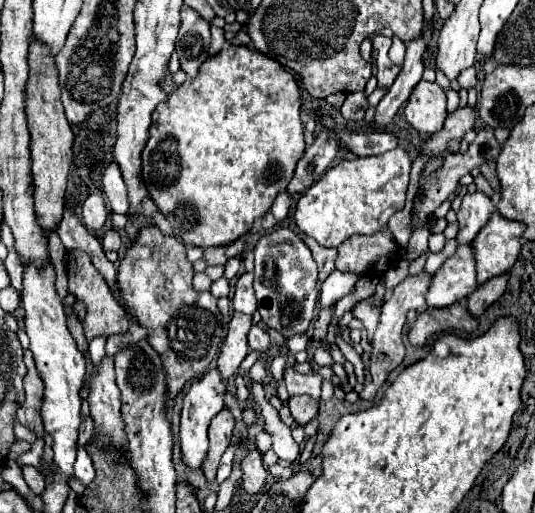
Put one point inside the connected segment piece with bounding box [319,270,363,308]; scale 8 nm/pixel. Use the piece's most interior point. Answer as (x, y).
(338, 284)

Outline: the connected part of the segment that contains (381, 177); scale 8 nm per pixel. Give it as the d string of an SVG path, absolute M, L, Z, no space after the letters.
M393 148L381 156L339 160L319 182L315 182L297 202L295 222L301 232L315 238L321 246L337 248L353 234L377 234L389 218L405 206L411 158L403 148Z

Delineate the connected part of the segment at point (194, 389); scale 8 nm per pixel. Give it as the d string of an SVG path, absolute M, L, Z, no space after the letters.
M217 370L207 372L201 380L193 382L189 392L183 398L183 410L181 410L181 460L187 468L201 472L203 470L203 460L207 458L207 446L209 446L209 438L207 438L207 428L211 418L223 410L225 402L225 384L221 380L221 374Z

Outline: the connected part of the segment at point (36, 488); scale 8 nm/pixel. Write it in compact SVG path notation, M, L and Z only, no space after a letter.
M23 468L23 478L35 494L41 494L45 490L45 478L41 476L39 468Z

